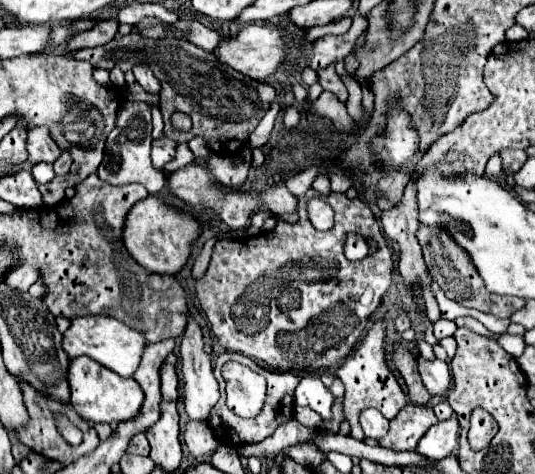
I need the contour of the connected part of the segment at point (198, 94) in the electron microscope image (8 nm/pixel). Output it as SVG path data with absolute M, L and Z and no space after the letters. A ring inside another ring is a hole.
M117 34L109 44L77 50L75 54L71 54L71 58L87 60L95 68L105 70L119 66L123 72L131 70L137 64L149 64L163 86L159 108L165 122L165 134L177 142L189 142L191 138L201 136L207 142L209 150L217 156L235 156L239 150L245 148L249 134L257 128L259 120L265 116L277 94L275 88L263 82L255 82L245 74L237 74L237 70L231 70L231 66L221 64L211 52L205 52L203 48L187 40L163 38L155 42L135 38L135 34ZM175 112L183 112L191 118L193 126L189 132L173 128L171 116Z

